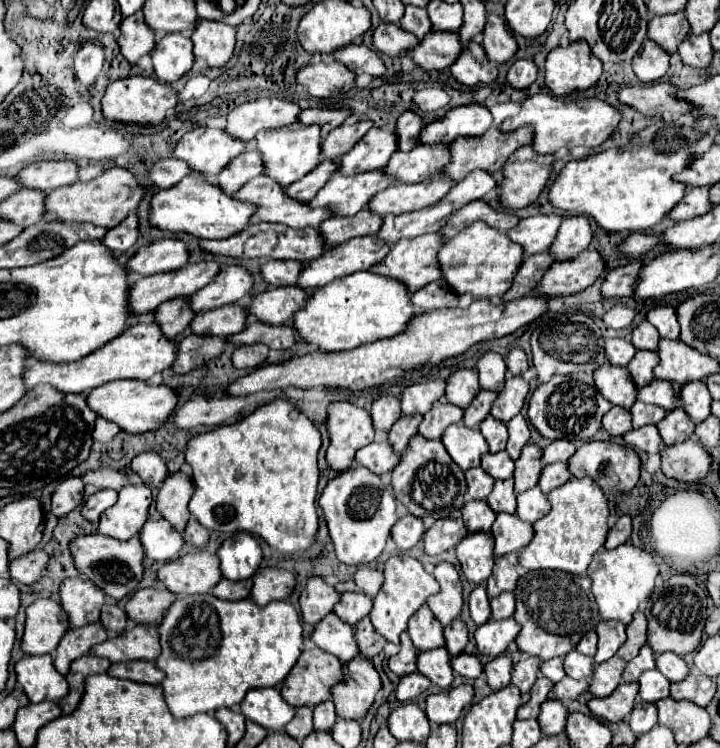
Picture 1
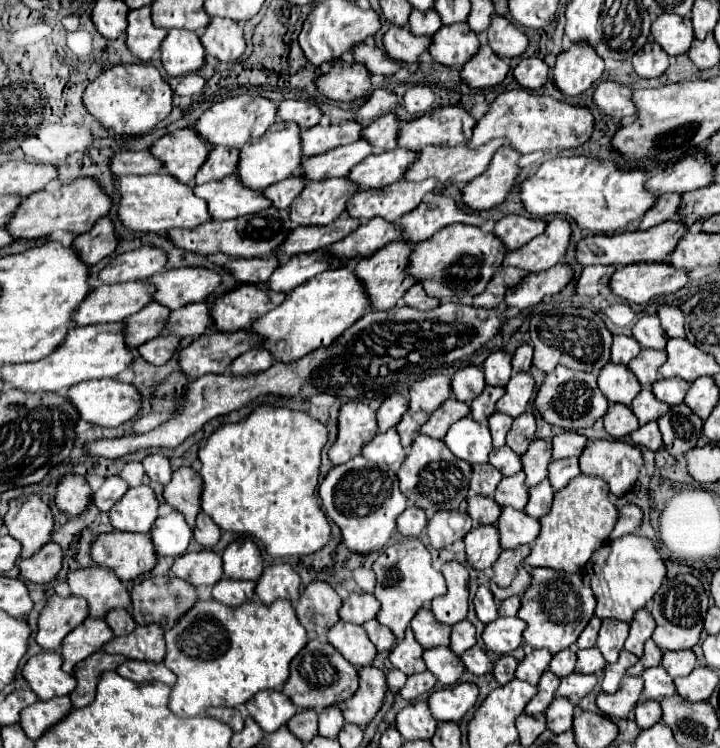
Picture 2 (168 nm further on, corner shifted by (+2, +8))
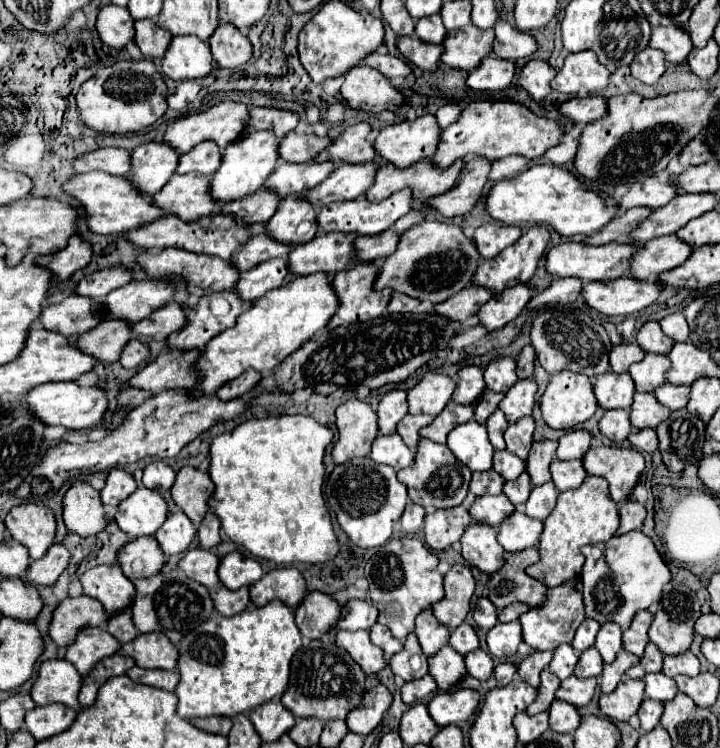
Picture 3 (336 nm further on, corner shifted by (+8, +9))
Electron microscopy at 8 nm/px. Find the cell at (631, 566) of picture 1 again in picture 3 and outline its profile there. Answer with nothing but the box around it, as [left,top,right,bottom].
[583,531,671,629]

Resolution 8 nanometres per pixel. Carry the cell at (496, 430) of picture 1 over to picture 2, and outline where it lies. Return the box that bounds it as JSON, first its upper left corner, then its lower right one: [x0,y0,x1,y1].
[487,412,513,448]

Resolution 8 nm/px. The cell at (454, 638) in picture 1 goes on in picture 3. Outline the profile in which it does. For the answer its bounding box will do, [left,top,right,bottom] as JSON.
[449,623,479,655]

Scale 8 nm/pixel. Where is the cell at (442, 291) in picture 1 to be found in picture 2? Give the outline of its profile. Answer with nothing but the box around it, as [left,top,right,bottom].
[403,284,441,310]

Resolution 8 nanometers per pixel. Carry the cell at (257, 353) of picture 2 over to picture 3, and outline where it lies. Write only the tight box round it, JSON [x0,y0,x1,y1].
[217,369,261,401]

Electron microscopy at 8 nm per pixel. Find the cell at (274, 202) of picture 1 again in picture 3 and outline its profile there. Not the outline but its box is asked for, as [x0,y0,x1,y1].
[151,173,215,221]

